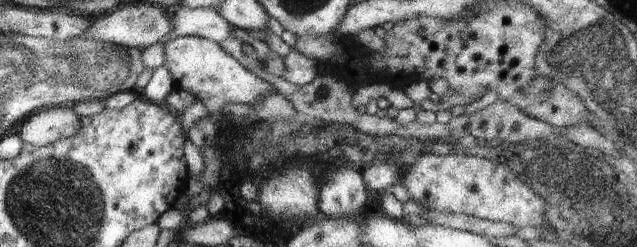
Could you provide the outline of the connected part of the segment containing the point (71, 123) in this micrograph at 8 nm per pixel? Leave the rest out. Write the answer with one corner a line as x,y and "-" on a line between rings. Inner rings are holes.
68,105
37,110
25,118
18,136
23,143
44,146
71,135
80,119

